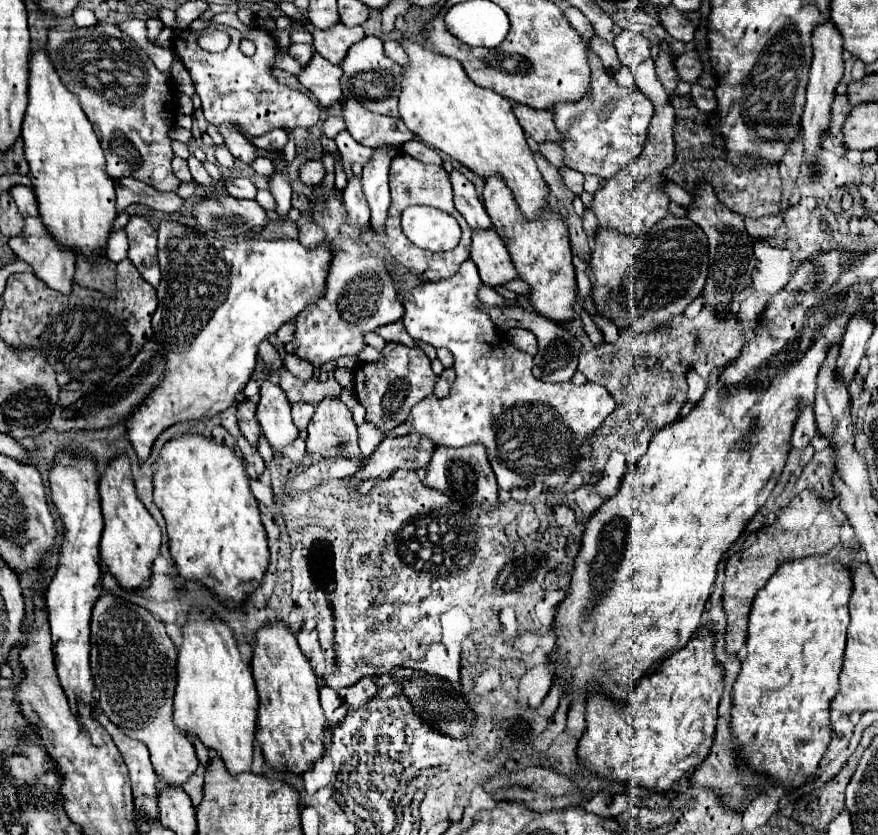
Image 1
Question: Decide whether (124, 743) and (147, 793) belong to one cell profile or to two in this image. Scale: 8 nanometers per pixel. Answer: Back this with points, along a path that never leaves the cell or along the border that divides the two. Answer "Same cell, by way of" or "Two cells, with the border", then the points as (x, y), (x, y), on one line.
Same cell, by way of (143, 761)

